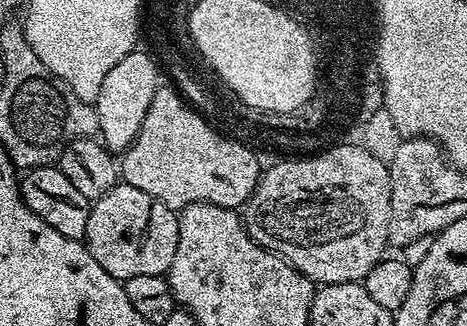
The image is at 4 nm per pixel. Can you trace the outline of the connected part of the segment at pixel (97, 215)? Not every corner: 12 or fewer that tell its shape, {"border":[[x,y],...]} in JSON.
{"border":[[119,182],[83,241],[119,281],[165,276],[178,213]]}

